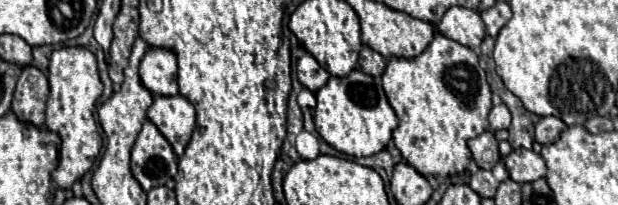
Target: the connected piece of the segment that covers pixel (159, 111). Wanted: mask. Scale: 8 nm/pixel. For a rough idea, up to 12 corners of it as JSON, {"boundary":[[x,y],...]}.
{"boundary":[[156,95],[148,119],[182,155],[196,125],[182,95]]}

